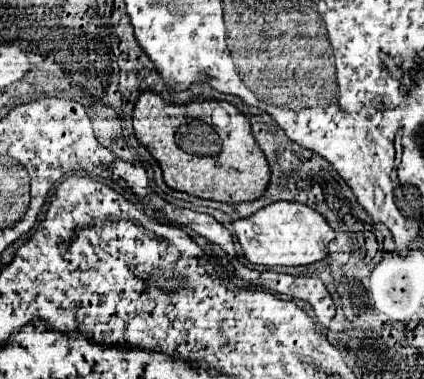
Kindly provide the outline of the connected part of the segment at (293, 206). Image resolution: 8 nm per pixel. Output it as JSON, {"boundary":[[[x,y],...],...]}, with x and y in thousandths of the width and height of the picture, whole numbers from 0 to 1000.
{"boundary":[[[651,530],[585,578],[552,583],[552,609],[575,657],[580,683],[590,694],[632,704],[703,704],[759,689],[774,673],[774,641],[792,625],[788,604],[750,557],[731,551],[726,541],[679,530]]]}

